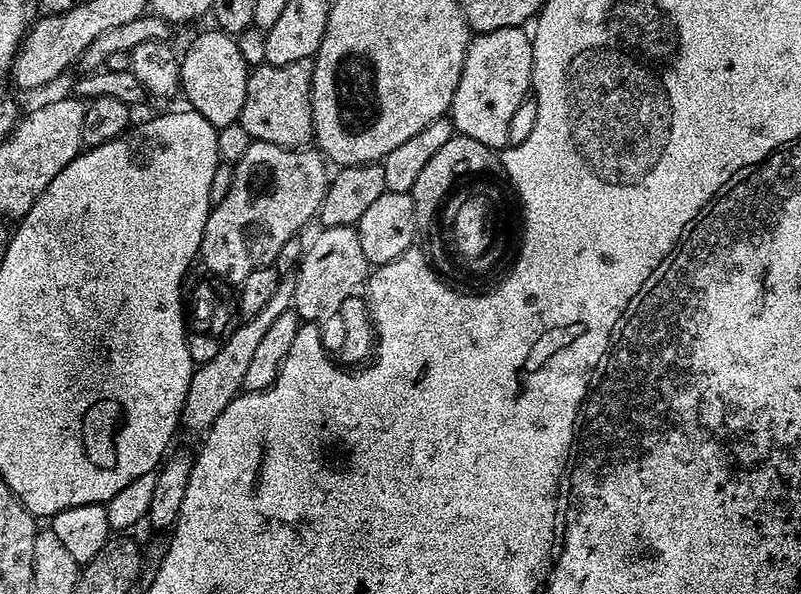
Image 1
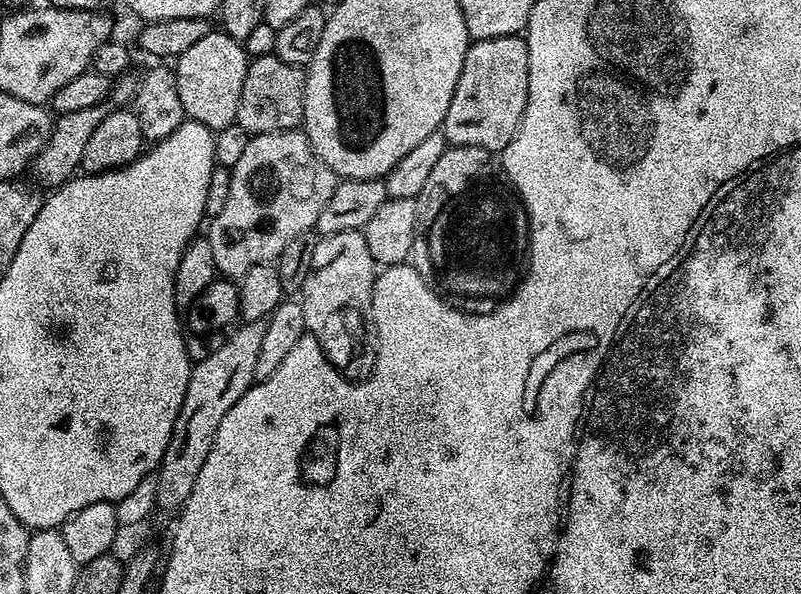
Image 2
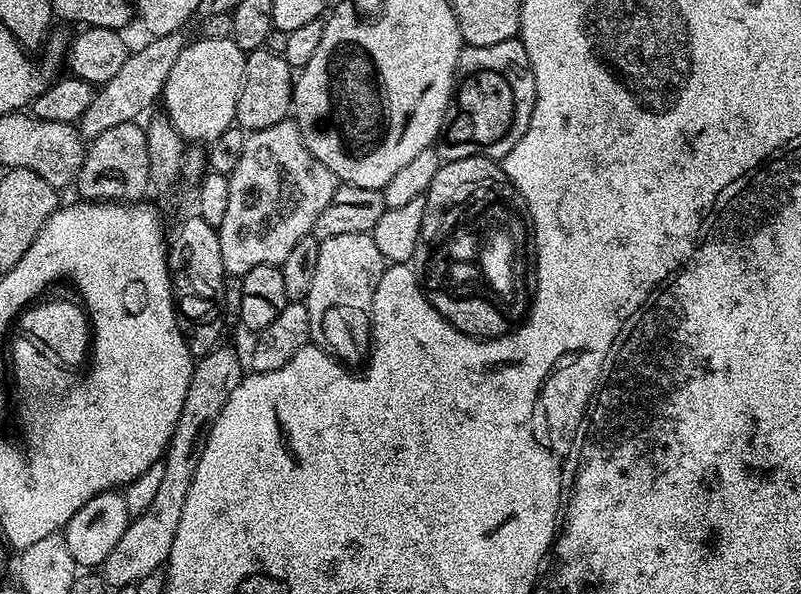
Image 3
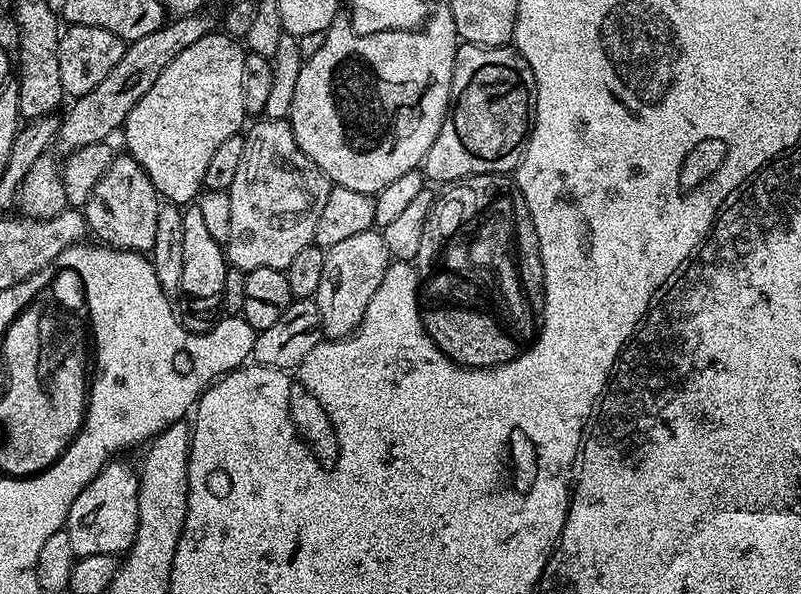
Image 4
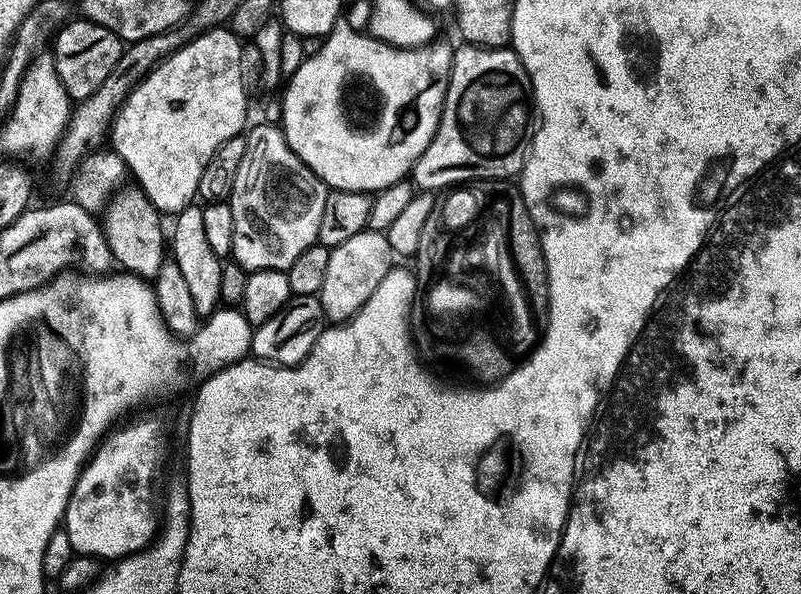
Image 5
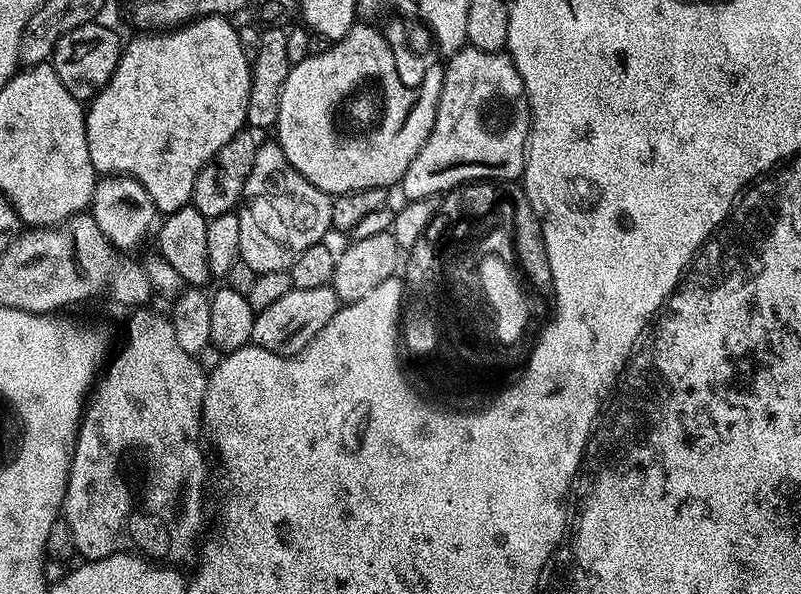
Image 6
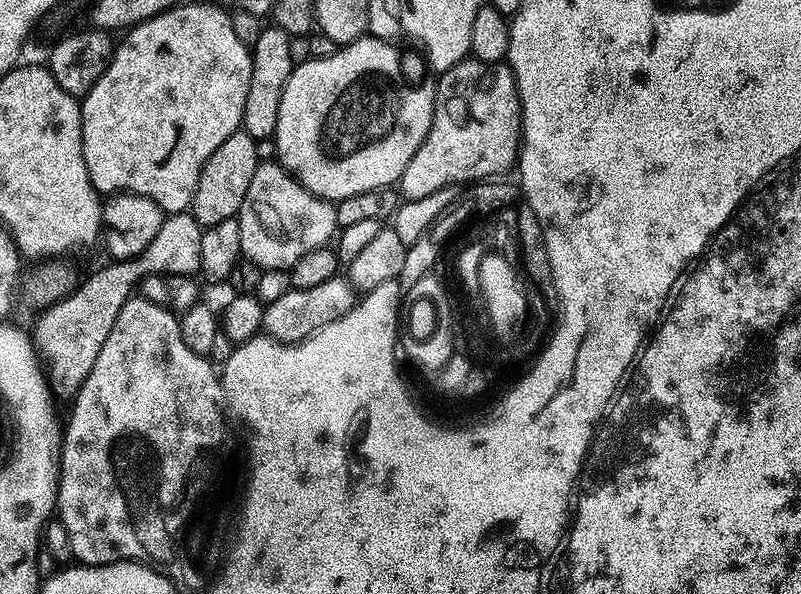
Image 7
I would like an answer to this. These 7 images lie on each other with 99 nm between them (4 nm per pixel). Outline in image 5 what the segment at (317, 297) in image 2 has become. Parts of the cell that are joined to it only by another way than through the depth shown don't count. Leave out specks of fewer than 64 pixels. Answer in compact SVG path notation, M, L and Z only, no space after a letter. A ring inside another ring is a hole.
M365 230L333 248L319 295L325 317L332 322L349 320L366 302L366 298L370 298L370 294L378 290L382 278L390 274L393 266L394 253L387 235L383 232Z

